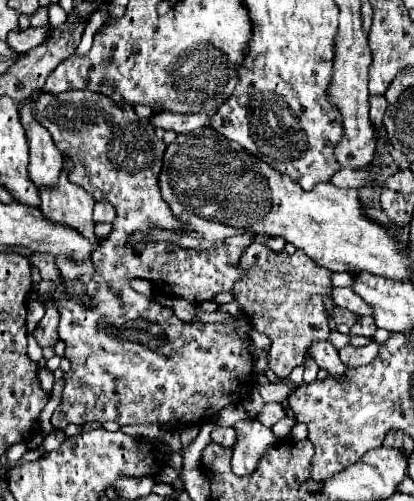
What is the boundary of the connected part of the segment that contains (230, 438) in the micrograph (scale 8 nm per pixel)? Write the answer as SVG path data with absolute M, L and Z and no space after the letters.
M214 428L212 440L224 448L234 448L236 444L236 430L234 428Z

